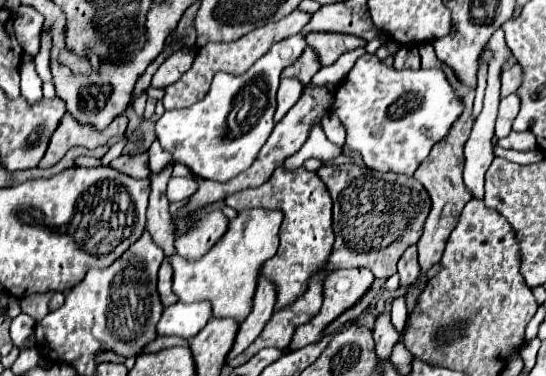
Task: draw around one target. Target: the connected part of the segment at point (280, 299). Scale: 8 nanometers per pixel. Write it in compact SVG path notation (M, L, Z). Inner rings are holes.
M299 167L297 171L275 169L271 179L261 187L239 191L237 193L237 211L241 209L275 209L283 213L283 225L279 229L279 249L277 253L263 263L259 279L269 279L275 285L277 301L275 311L297 301L309 287L309 279L321 269L327 269L327 259L333 251L333 215L331 215L331 195L315 172Z

